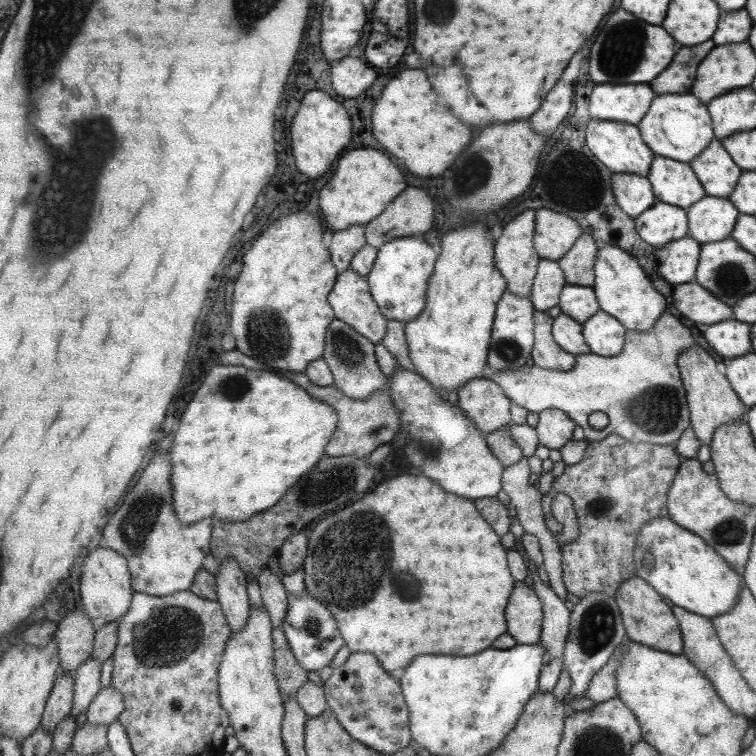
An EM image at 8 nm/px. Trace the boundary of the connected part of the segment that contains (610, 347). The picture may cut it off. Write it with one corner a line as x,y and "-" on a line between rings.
602,309
590,318
583,322
583,337
587,341
591,352
604,357
613,357
623,352
623,346
626,344
626,327
615,316
607,314

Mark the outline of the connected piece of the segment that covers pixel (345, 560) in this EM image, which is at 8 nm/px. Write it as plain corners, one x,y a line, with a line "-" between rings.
406,474
406,476
398,476
398,478
392,478
392,480
384,482
384,484
380,484
380,486
378,486
372,494
364,496
360,502
354,502
352,506
348,506
348,508
344,508
344,510
339,510
333,515
328,515
316,523
318,526
316,526
316,528
308,534
310,544
307,544
307,555
303,562
303,567
305,568
306,573
305,588
308,589
308,592
314,598
323,602
331,610
331,613
335,615
336,622
339,625
339,629
342,631
343,638
347,639
347,646
350,648
352,653
369,652
375,654
376,658
379,658
379,661
389,673
400,673
402,670
407,668
410,662
412,662
412,656
418,656
418,654
476,654
476,652
479,653
480,650
484,650
492,646
492,644
498,640
500,636
507,632
506,620
504,620
504,608
506,608
506,604
508,604
508,598
511,598
510,594
514,592
516,580
515,577
512,578
512,574
510,574
510,561
507,558
508,550
500,544
501,536
498,536
498,534
490,528
491,523
486,522
486,520
482,518
483,513
479,509
476,510
476,508
478,507
474,506
474,502
472,502
472,500
468,500
468,498
460,498
460,496
456,496
456,494
448,494
446,490
442,490
442,488
440,488
440,484
432,482
432,478
426,478
426,476
408,476
408,474

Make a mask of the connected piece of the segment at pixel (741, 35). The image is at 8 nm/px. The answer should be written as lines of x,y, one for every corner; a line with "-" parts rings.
746,8
738,10
738,12
730,12
728,16
722,13
719,22
720,32
716,34
716,38
712,38
712,41
716,42
718,46
746,42
751,34
752,24
754,24
754,20

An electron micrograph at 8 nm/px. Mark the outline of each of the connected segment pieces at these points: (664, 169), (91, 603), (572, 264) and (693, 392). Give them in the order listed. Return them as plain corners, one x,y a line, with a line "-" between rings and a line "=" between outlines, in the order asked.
655,155
647,176
660,202
690,209
707,196
706,188
689,163
=
94,548
82,568
80,585
81,603
83,612
92,620
103,618
104,622
115,621
122,617
130,608
130,600
133,600
132,588
130,588
130,567
127,558
111,548
=
583,233
571,251
558,260
567,284
593,288
598,255
599,243
592,238
592,235
=
698,344
685,350
679,356
679,370
682,372
683,386
687,391
687,405
691,413
690,426
695,430
701,443
710,445
721,426
738,422
746,417
745,404
731,387
730,380
718,372
716,362
712,360
705,346
704,350

